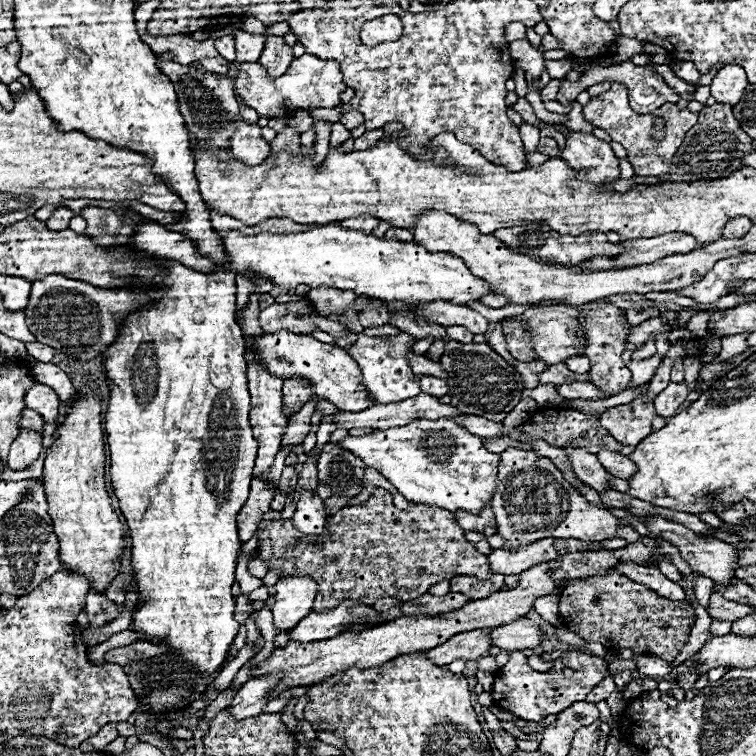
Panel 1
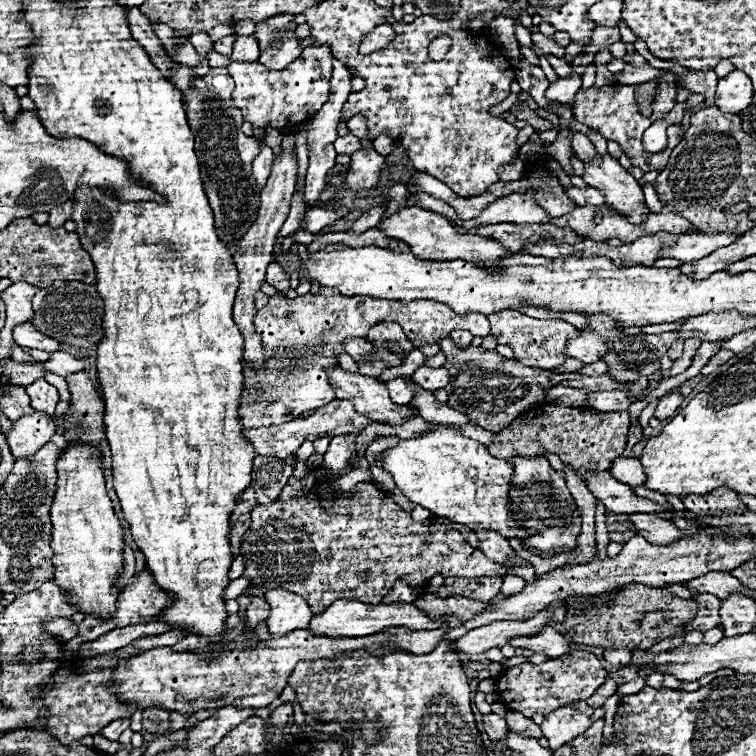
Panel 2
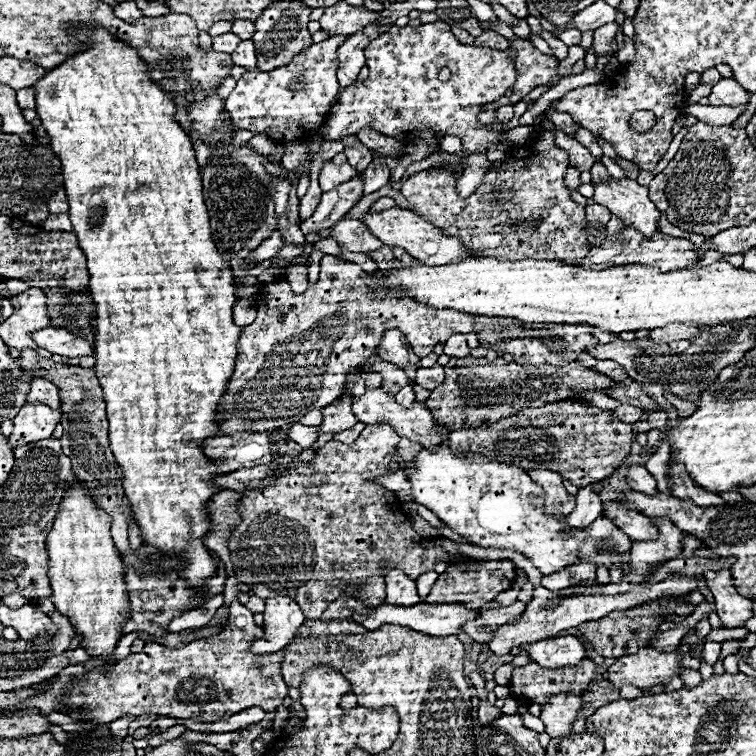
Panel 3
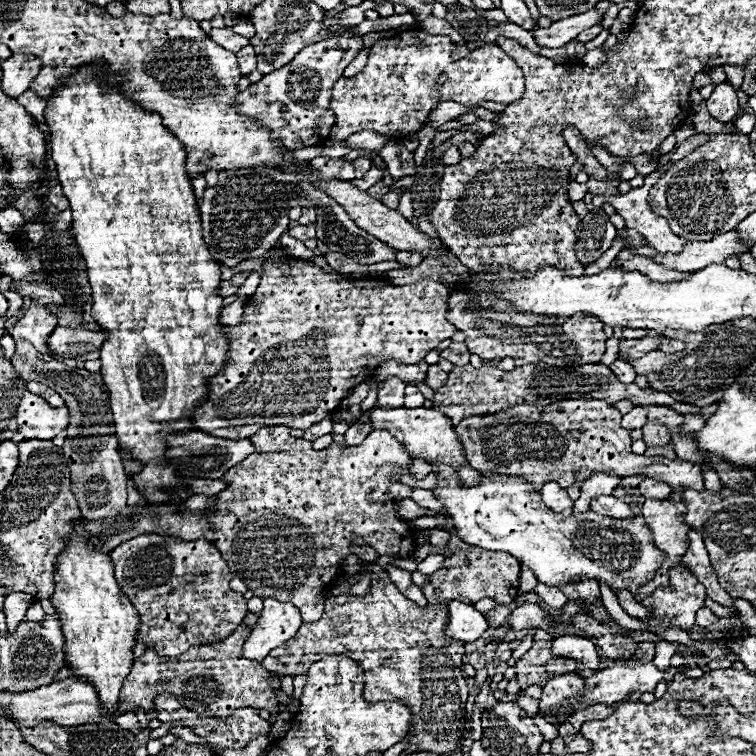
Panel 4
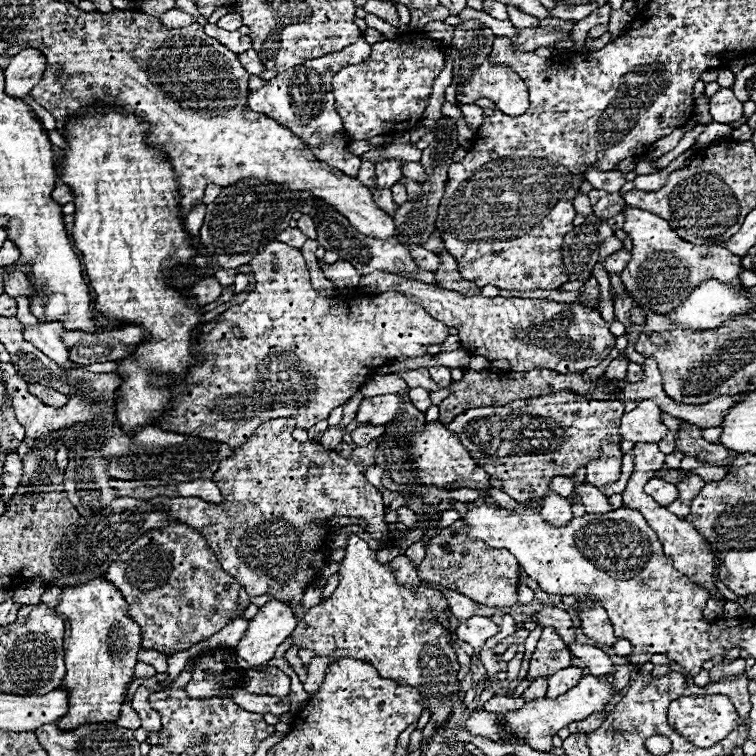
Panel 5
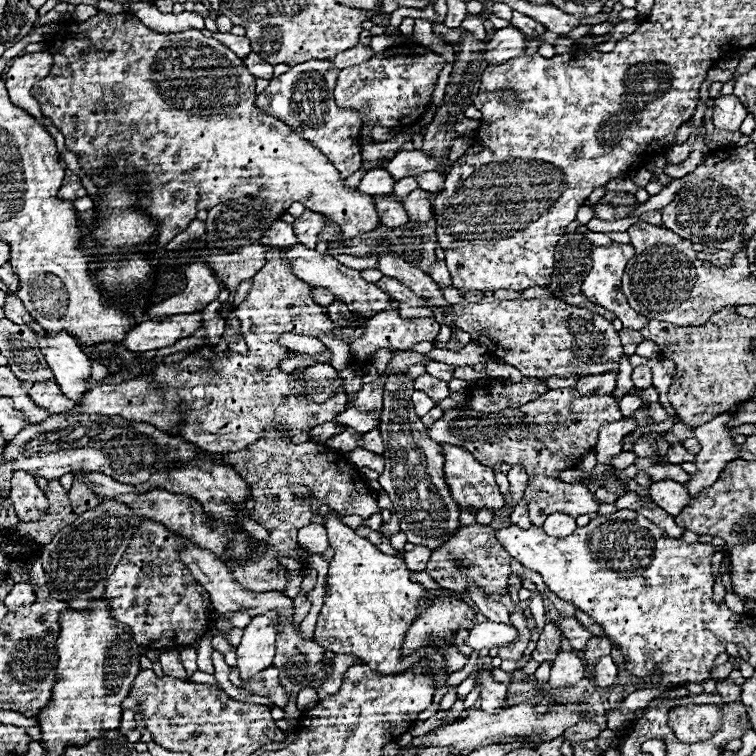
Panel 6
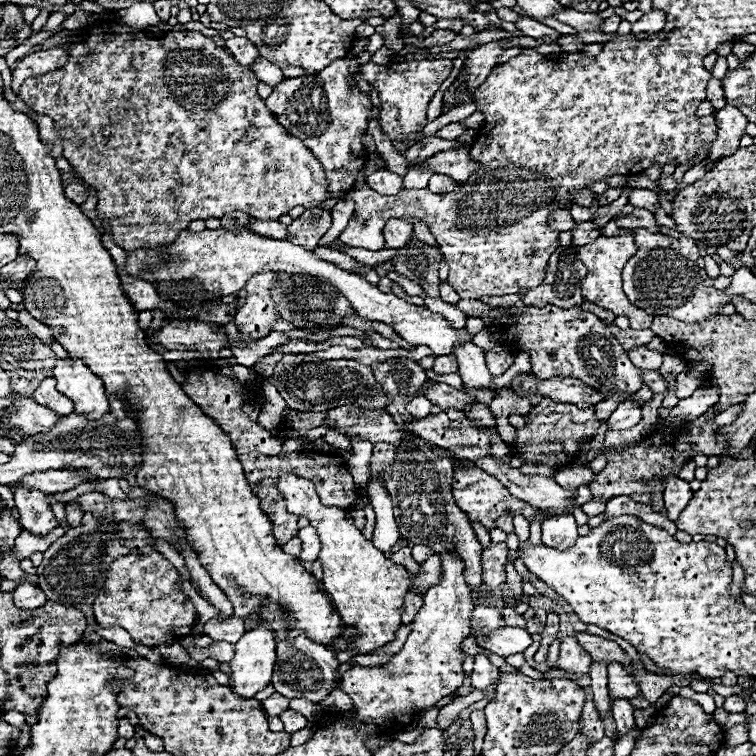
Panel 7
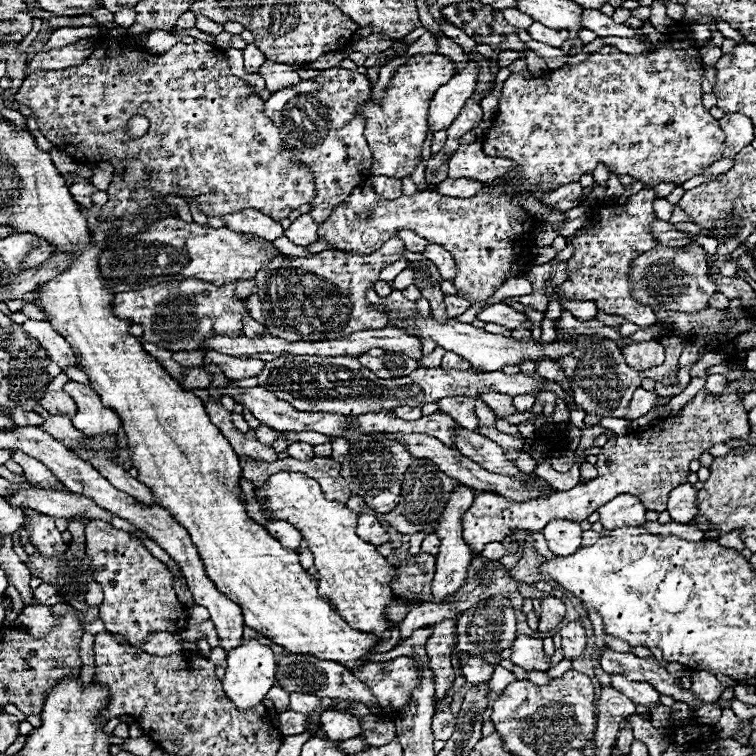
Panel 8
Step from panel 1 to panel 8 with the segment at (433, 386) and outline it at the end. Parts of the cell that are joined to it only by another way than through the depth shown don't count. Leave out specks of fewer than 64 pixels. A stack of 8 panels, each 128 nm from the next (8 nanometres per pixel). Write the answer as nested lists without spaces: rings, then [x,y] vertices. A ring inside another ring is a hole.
[[[444,354],[442,358],[442,368],[444,370],[468,370],[472,364],[464,358],[460,358],[458,354]]]

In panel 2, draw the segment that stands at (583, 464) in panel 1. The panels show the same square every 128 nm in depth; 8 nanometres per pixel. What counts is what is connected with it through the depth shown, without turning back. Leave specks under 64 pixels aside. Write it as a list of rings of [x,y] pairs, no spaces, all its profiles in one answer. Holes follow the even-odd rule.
[[[592,472],[586,474],[586,486],[588,490],[612,512],[616,514],[632,514],[632,512],[652,512],[652,514],[666,514],[668,518],[674,518],[676,512],[664,510],[660,504],[638,498],[628,484],[622,484],[612,478],[610,472]]]

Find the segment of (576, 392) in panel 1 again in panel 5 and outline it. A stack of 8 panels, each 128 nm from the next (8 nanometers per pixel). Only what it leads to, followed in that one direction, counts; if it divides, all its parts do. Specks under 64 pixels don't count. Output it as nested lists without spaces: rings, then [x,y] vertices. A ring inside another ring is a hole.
[[[642,400],[632,412],[622,416],[620,434],[632,442],[660,442],[668,428],[660,422],[660,408],[654,402]]]

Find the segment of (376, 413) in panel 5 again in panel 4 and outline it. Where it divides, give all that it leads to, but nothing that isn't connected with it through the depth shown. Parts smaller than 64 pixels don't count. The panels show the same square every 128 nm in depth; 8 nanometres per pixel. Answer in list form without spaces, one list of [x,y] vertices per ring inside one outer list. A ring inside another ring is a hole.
[[[388,378],[384,380],[378,390],[378,400],[374,408],[398,408],[404,406],[404,390],[406,383],[399,378]]]

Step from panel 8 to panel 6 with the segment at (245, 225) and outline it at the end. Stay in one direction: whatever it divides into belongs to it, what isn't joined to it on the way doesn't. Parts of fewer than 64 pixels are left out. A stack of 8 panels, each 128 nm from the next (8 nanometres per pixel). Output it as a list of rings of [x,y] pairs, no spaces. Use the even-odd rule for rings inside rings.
[[[280,220],[280,222],[274,222],[270,226],[270,230],[268,230],[268,234],[264,234],[262,242],[266,246],[284,246],[284,248],[288,248],[288,246],[296,246],[298,238],[292,230],[292,224],[286,224],[286,222]]]

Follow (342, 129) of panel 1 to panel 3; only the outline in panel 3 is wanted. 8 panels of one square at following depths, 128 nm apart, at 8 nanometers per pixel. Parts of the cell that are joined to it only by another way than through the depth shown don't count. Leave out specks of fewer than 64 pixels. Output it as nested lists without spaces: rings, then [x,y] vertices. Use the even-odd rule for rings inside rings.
[[[360,144],[360,146],[344,146],[342,152],[346,154],[348,164],[352,164],[358,172],[364,170],[364,166],[368,166],[368,160],[372,160],[372,154],[364,144]]]

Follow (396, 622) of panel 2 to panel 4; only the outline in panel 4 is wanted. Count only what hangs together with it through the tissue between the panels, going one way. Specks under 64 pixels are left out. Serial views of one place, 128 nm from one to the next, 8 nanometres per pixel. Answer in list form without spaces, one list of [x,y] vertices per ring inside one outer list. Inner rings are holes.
[[[452,600],[446,604],[446,608],[448,608],[448,626],[444,630],[446,638],[474,642],[484,634],[484,630],[488,630],[484,614],[478,612],[474,606]]]

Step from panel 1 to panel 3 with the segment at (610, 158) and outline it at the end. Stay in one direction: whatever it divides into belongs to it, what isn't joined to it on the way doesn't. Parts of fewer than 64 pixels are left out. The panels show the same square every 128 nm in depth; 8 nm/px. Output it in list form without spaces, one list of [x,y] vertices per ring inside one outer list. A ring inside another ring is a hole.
[[[610,178],[608,182],[594,184],[594,188],[594,202],[608,206],[612,216],[620,218],[624,226],[640,230],[644,236],[654,236],[658,232],[660,212],[650,202],[648,188],[640,186],[632,178]]]

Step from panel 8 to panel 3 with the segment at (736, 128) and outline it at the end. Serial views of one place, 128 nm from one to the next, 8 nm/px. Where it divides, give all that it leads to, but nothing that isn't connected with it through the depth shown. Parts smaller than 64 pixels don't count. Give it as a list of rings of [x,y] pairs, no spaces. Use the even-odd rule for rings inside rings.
[[[722,78],[712,86],[710,104],[712,106],[746,106],[750,102],[750,94],[744,86],[740,86],[734,78]]]

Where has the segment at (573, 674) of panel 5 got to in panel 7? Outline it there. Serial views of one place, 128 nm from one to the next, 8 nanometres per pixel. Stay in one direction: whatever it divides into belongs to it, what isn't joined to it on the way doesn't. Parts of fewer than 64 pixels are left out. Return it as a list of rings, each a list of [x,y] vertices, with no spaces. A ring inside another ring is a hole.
[[[574,636],[562,638],[562,648],[560,648],[560,658],[558,658],[558,668],[576,676],[582,676],[590,670],[592,658],[578,646]]]

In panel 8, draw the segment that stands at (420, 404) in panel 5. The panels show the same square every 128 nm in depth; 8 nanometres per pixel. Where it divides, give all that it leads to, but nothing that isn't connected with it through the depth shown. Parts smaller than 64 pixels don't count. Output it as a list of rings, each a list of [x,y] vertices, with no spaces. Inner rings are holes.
[[[398,406],[392,410],[398,418],[406,418],[406,420],[416,420],[422,418],[422,408],[412,408],[412,406]]]

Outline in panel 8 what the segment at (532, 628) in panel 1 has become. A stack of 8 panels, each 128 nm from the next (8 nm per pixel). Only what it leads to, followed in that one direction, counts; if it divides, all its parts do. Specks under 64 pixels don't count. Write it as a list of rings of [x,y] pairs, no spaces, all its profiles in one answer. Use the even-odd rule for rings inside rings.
[[[610,674],[610,680],[612,680],[612,688],[628,696],[634,704],[644,704],[644,706],[658,704],[658,692],[652,686],[648,686],[648,682],[626,680],[624,674]]]

